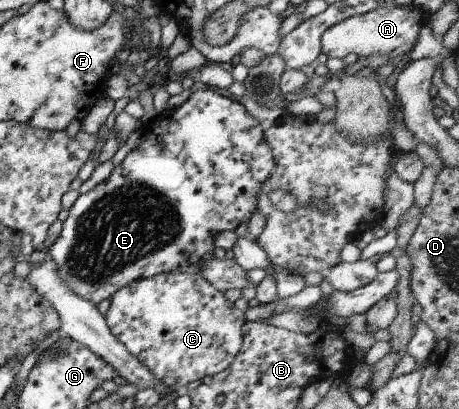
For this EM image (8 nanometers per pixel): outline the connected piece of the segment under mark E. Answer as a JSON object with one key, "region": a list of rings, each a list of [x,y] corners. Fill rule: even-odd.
{"region":[[[210,89],[190,93],[187,100],[180,106],[162,111],[151,121],[140,125],[138,129],[141,137],[140,143],[125,155],[124,159],[110,171],[110,175],[102,183],[98,183],[90,191],[78,195],[68,209],[68,216],[61,224],[58,238],[49,245],[48,251],[46,251],[47,257],[54,261],[58,277],[62,279],[64,285],[68,289],[72,289],[74,295],[90,301],[92,305],[97,305],[100,301],[112,297],[118,289],[122,289],[132,281],[148,279],[148,277],[171,271],[199,274],[200,265],[204,265],[204,261],[213,258],[212,239],[224,231],[234,232],[240,223],[246,223],[244,220],[248,219],[253,211],[256,211],[256,199],[260,195],[260,185],[264,185],[264,181],[268,181],[268,177],[272,175],[273,169],[276,167],[270,146],[267,141],[263,140],[263,128],[264,126],[246,111],[239,100],[235,100],[233,97],[228,99],[228,97],[219,95],[216,91],[210,91]]]}

